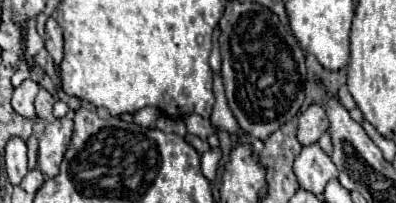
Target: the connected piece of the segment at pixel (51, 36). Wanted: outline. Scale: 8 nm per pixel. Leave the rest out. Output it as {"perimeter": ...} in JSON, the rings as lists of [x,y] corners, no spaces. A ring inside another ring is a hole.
{"perimeter":[[[50,17],[48,23],[46,23],[46,41],[44,41],[44,45],[50,53],[50,57],[54,59],[54,65],[58,67],[60,61],[62,61],[62,31],[60,31],[54,17]]]}

